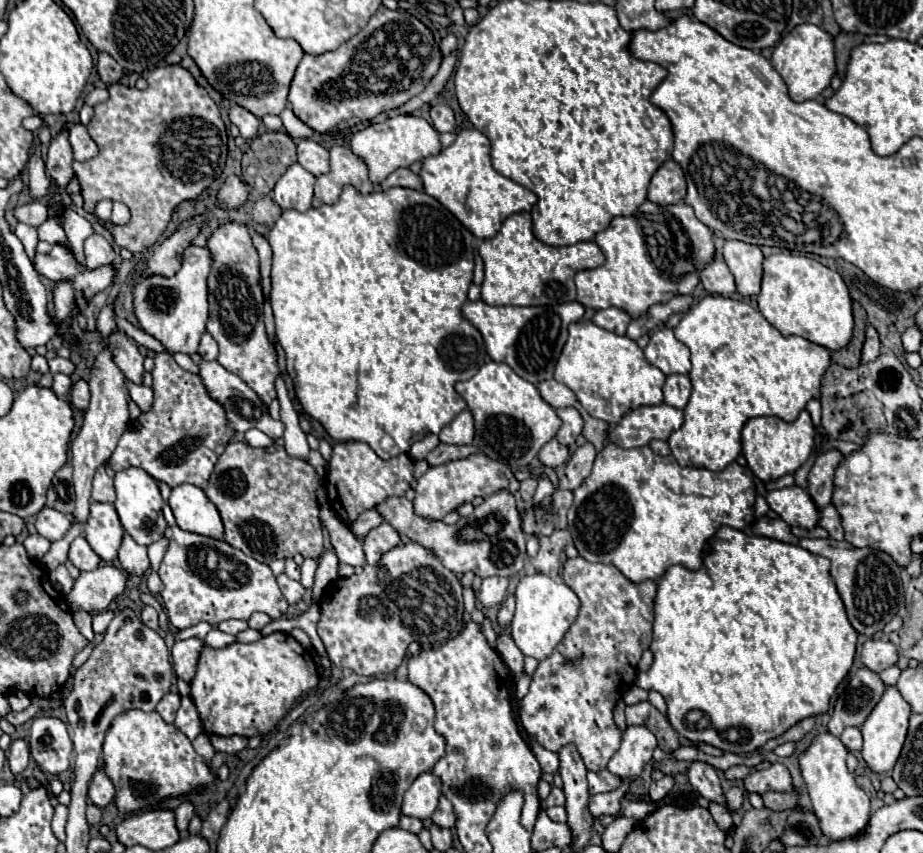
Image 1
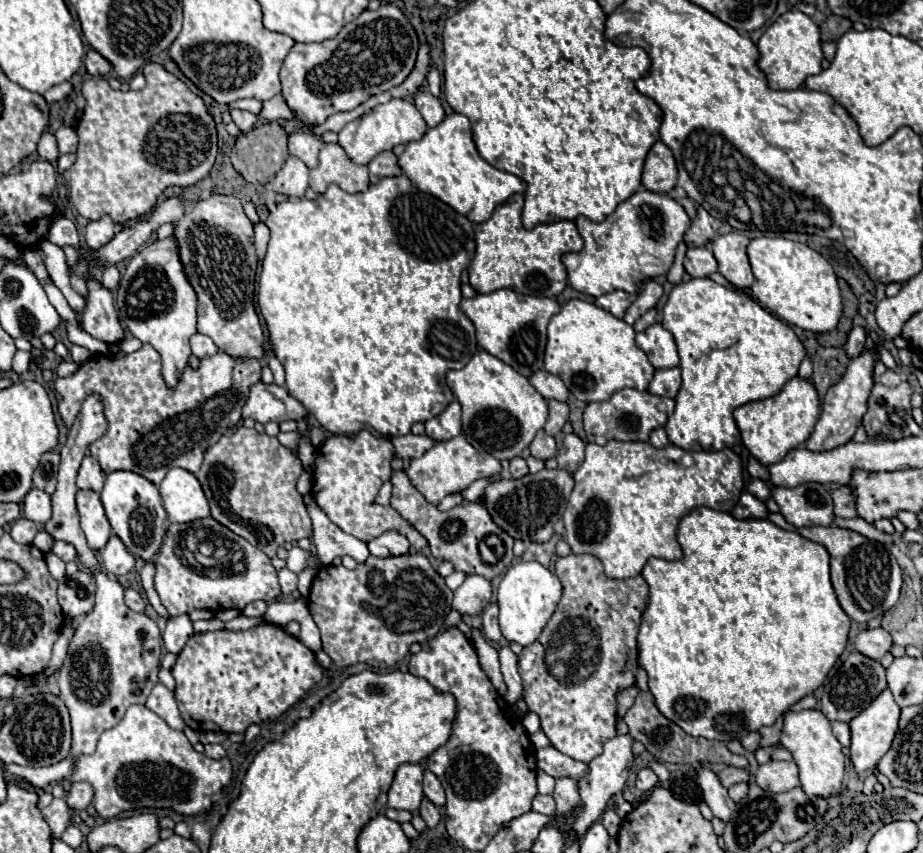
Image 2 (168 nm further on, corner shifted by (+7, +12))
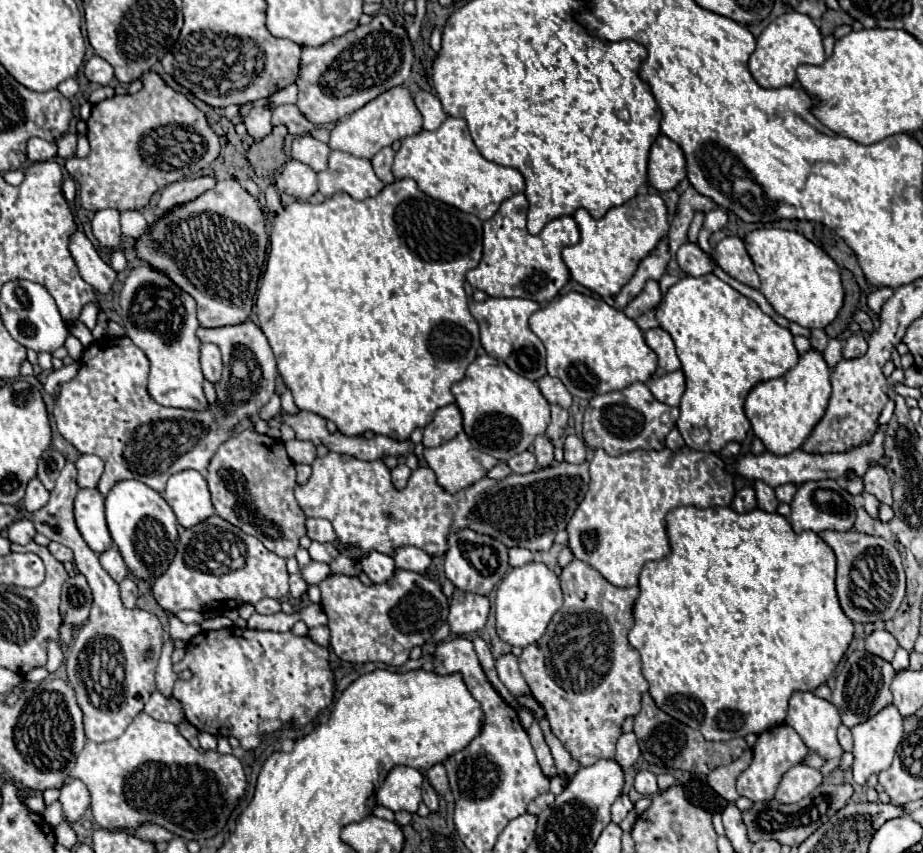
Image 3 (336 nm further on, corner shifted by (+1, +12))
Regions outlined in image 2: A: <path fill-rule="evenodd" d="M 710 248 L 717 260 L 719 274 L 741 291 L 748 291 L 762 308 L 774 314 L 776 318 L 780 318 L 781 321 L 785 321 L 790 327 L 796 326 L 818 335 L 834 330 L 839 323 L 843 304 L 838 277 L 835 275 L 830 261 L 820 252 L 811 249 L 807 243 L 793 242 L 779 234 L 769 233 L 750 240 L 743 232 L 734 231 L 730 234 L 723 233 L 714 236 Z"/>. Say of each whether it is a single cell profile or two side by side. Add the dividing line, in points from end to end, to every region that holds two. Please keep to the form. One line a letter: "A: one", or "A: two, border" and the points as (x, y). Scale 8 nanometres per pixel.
A: two, border (750, 240), (745, 249), (753, 275), (748, 291)

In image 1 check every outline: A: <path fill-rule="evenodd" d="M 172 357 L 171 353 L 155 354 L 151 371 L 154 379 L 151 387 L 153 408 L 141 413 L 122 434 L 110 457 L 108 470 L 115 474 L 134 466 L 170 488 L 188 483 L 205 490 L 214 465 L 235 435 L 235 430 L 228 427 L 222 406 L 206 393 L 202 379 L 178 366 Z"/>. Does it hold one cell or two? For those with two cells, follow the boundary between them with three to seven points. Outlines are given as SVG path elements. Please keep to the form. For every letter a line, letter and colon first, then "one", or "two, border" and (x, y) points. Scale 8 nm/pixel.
A: one

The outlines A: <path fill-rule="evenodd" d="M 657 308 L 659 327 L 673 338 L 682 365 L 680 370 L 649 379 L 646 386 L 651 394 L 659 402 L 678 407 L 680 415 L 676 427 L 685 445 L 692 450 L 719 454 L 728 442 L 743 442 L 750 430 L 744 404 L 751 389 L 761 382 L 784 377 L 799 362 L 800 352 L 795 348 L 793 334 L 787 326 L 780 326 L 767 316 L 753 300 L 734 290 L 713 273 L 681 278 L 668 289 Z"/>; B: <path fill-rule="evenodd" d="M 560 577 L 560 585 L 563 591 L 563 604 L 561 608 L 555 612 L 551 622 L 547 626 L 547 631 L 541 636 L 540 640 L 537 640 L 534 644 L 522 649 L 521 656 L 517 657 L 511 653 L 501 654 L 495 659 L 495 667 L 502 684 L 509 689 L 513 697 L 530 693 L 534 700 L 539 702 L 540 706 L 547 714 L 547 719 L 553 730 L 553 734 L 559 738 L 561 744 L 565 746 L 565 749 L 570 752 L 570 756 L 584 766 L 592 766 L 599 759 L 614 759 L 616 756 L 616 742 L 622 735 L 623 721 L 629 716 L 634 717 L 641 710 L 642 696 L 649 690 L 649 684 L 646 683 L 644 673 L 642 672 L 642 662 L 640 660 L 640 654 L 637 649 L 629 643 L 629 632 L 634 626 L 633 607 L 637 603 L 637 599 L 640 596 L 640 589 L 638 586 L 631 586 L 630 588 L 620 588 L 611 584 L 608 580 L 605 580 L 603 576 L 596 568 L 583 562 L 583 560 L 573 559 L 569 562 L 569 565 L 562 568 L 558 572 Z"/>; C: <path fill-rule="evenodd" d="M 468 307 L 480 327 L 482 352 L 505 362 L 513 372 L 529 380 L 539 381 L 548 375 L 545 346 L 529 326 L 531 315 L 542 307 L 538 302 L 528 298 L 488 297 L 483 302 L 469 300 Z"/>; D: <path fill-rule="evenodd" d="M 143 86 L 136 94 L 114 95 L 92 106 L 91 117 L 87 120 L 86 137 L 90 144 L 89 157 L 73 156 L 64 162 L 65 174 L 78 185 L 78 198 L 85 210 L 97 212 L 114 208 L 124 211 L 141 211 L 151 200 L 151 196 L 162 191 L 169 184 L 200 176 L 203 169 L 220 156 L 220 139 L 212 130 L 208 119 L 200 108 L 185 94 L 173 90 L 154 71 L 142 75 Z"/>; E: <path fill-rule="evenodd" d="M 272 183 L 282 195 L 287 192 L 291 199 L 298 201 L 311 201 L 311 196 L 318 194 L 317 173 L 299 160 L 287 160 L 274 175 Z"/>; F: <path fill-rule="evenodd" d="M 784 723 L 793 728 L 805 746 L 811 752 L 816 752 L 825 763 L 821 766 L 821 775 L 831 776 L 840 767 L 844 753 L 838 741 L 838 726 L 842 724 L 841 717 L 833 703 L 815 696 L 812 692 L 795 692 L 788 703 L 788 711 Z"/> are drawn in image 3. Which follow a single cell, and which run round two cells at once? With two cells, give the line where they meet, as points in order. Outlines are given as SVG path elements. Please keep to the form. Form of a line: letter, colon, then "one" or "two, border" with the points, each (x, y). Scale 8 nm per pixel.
A: two, border (681, 369), (685, 386), (678, 407)
B: two, border (518, 657), (518, 668), (530, 692)
C: one
D: one
E: one
F: one

